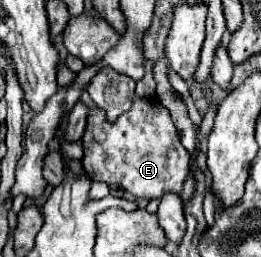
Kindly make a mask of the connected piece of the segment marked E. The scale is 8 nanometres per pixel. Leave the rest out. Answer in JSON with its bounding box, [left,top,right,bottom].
[83,96,189,198]

